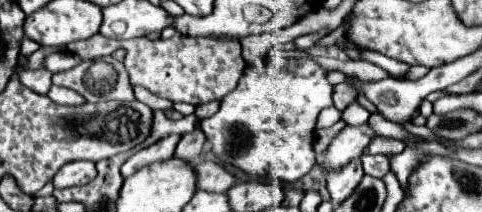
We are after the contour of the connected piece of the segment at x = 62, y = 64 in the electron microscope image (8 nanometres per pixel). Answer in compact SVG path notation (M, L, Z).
M57 52L57 54L49 54L45 58L45 68L49 72L61 72L61 70L67 70L67 68L73 68L75 64L79 64L81 58L77 54L71 54L71 52Z

